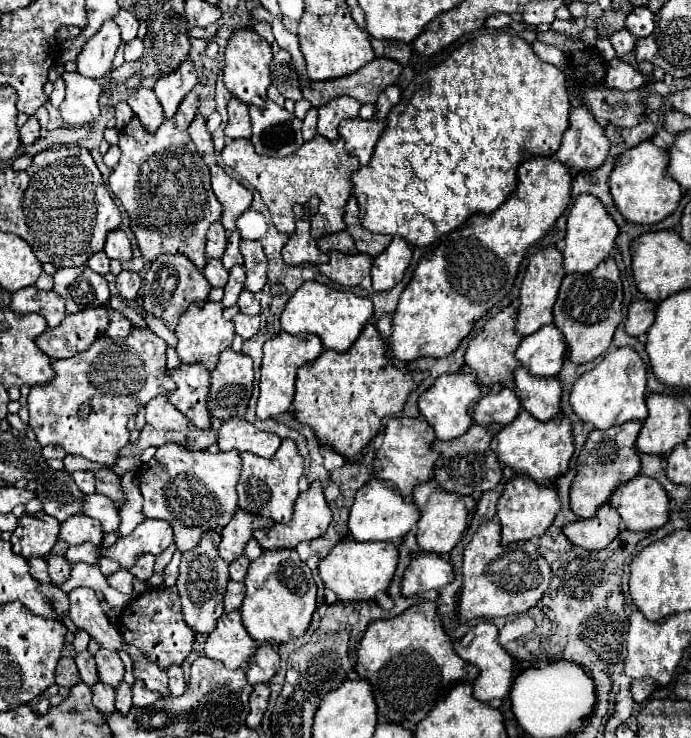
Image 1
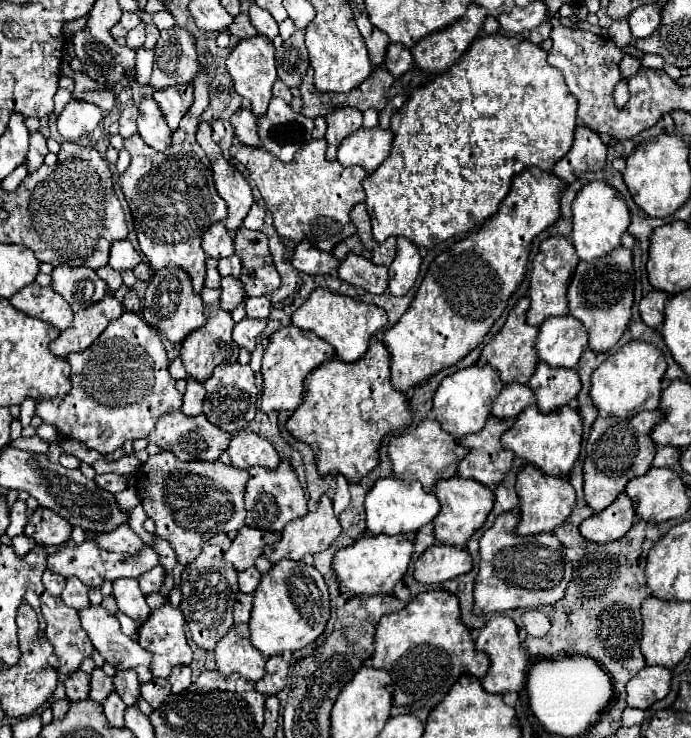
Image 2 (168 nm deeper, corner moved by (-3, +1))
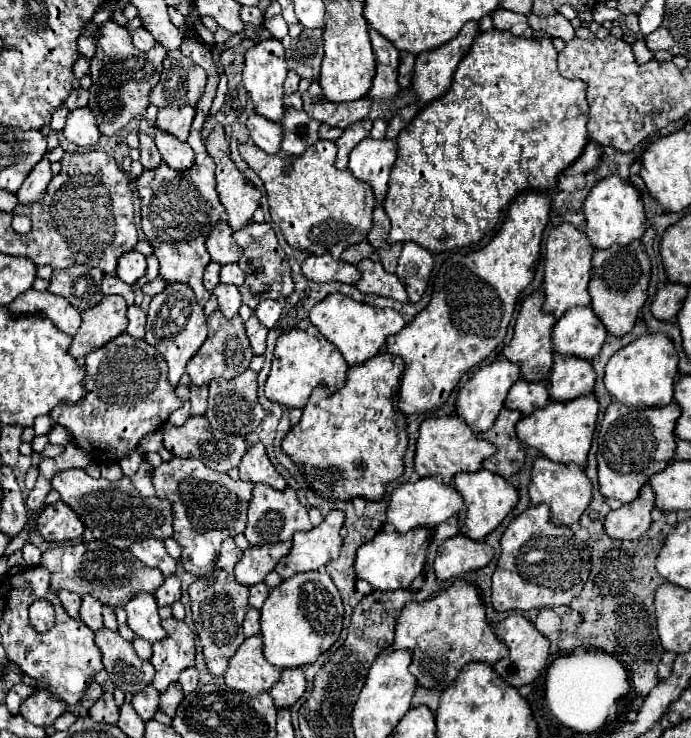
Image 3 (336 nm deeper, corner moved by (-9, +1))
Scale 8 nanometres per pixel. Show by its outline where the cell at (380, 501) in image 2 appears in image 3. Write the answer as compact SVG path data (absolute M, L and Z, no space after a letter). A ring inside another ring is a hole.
M436 476L418 478L416 482L406 482L394 490L388 506L388 524L392 524L402 534L418 526L436 528L438 524L456 516L460 510L462 510L462 498L454 486L444 484L442 478Z

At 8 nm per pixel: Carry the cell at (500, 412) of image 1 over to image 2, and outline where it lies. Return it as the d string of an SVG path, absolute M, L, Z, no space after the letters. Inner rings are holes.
M506 384L492 406L492 416L496 418L516 418L526 406L536 404L534 392L524 384Z

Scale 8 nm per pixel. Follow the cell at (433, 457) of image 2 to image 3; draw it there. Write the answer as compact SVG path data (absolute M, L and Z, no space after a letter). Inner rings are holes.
M442 416L442 418L426 418L420 424L420 436L416 442L416 472L420 476L436 476L440 474L446 484L452 482L452 478L458 472L478 472L482 468L482 462L496 452L496 446L492 446L486 440L480 440L468 430L468 424L458 416Z

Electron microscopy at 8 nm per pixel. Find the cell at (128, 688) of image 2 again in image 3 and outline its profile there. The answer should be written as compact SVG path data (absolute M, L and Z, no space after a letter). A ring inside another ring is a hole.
M146 686L140 694L132 698L132 706L144 722L150 722L154 720L154 714L160 706L160 692L156 692L154 686Z

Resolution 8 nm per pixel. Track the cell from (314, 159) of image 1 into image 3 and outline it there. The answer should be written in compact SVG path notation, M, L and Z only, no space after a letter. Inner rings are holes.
M316 140L304 154L294 158L266 154L254 142L246 142L238 150L244 162L256 160L248 162L248 166L264 182L270 216L290 246L298 250L310 248L306 252L316 256L330 252L338 260L348 246L362 242L370 232L374 210L372 188L364 182L356 182L350 170L334 168L336 144L332 140Z

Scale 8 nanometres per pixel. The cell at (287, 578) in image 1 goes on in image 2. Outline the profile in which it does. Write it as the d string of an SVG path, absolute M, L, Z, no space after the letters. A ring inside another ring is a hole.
M282 560L262 574L258 590L254 592L254 606L250 616L252 644L266 656L294 652L314 642L330 618L328 588L322 574L304 562Z

